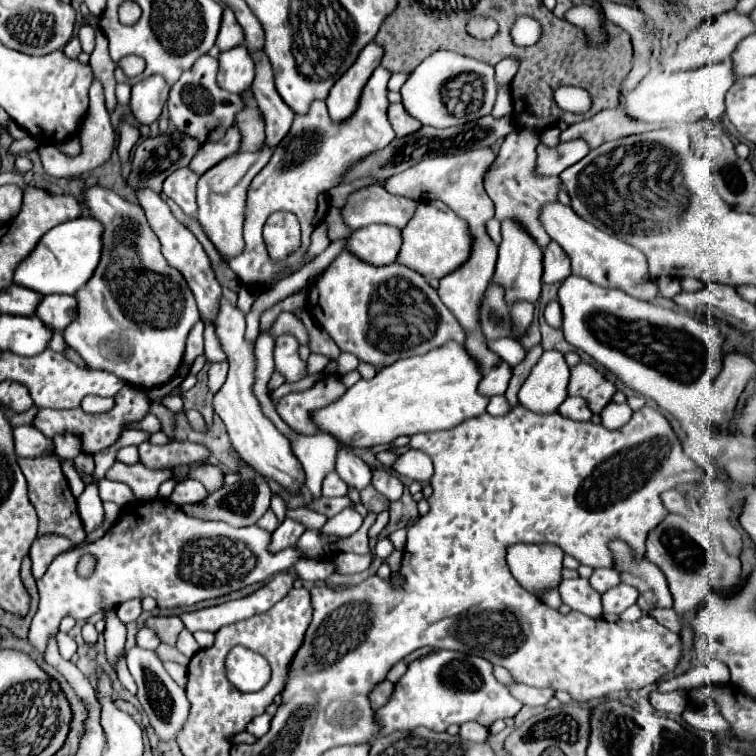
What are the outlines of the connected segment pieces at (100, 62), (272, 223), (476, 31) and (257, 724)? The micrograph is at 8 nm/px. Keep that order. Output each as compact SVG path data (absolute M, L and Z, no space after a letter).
M102 30L96 32L96 48L90 56L90 66L92 66L92 72L96 74L96 78L100 78L102 86L104 86L106 108L108 108L108 112L112 112L114 106L116 106L116 96L114 96L114 88L116 88L114 68L116 68L116 62L108 54L108 40L106 40Z
M276 212L264 226L264 242L272 260L282 260L300 246L300 224L294 214Z
M472 16L468 20L468 26L466 26L468 34L472 34L474 38L480 38L480 40L488 40L488 38L494 38L496 36L496 20L490 18L490 16Z
M260 714L260 716L256 716L256 718L246 726L246 732L250 732L250 734L256 736L256 738L260 738L260 736L264 736L264 734L268 732L268 728L270 728L270 720L272 720L272 716L268 716L268 714Z

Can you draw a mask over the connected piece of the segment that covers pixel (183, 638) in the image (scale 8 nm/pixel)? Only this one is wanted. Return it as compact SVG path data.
M182 630L180 636L178 636L178 642L176 642L176 648L178 648L182 654L186 654L188 658L192 658L192 656L198 652L200 646L188 630Z

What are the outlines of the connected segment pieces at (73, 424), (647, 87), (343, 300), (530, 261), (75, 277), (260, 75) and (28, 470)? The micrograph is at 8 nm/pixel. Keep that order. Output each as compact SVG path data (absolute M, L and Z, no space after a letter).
M124 384L122 390L116 394L116 406L110 412L86 414L86 412L82 412L82 408L74 408L74 410L38 410L32 424L46 438L54 438L56 434L76 434L82 440L82 452L84 454L96 454L96 452L106 450L108 446L112 446L120 438L120 434L124 432L124 428L128 424L140 422L148 414L148 408L150 408L148 396L142 390L138 390L130 384Z
M728 58L724 62L706 64L696 70L684 72L660 72L646 74L642 82L626 94L624 106L630 116L648 124L664 124L664 122L696 122L702 118L716 120L724 114L724 96L728 88L734 84L734 62Z
M346 250L308 286L308 310L312 318L322 324L322 328L330 334L330 338L338 344L342 352L350 352L360 362L372 364L376 368L390 366L398 358L426 354L446 344L448 340L456 340L458 344L466 342L466 330L442 304L436 290L424 280L422 274L398 262L388 266L372 266Z
M514 218L502 220L502 244L498 248L498 264L492 280L500 282L506 288L506 300L512 304L514 300L536 302L540 296L540 280L542 280L542 248L538 242L522 228L522 224Z
M88 216L70 220L52 228L50 232L42 236L34 252L18 266L14 282L24 288L36 290L44 296L76 294L76 290L80 290L80 286L84 286L92 278L100 262L100 250L102 250L100 234L102 232L104 232L104 226L100 226L96 218L88 218Z
M258 52L252 58L256 64L256 78L254 78L252 90L256 96L258 108L262 110L266 120L266 144L274 150L280 144L280 140L288 134L294 112L284 104L284 100L274 88L274 74L272 74L268 56L264 52Z
M50 454L50 456L38 456L38 458L18 458L18 464L20 464L22 474L28 480L28 496L40 518L38 536L40 534L60 534L72 542L82 542L86 538L84 526L78 516L76 498L70 492L66 476L62 474L60 460L54 454Z

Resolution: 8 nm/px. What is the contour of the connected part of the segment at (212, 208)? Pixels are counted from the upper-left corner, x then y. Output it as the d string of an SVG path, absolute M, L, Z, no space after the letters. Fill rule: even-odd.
M264 146L260 152L236 152L210 168L198 180L198 222L210 242L216 246L218 254L224 258L234 258L244 250L242 224L244 224L244 206L246 206L246 190L252 178L262 170L262 166L270 160L272 150Z

